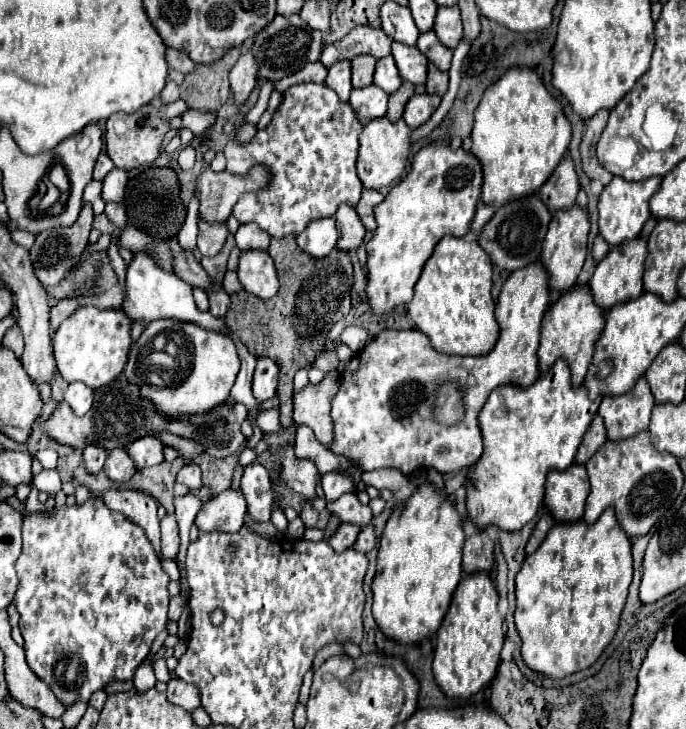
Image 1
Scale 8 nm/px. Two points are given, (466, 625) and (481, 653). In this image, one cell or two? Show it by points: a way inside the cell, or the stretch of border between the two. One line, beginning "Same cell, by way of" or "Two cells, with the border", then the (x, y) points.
Same cell, by way of (474, 647)

